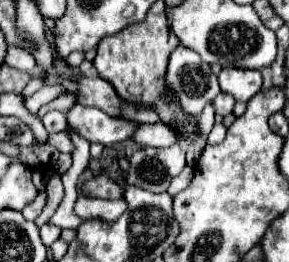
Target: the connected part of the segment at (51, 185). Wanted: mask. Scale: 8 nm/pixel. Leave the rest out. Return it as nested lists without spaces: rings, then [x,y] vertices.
[[[59,175],[48,177],[46,180],[46,189],[48,191],[48,203],[42,213],[35,220],[38,227],[46,224],[48,219],[54,214],[64,197],[64,186]]]

